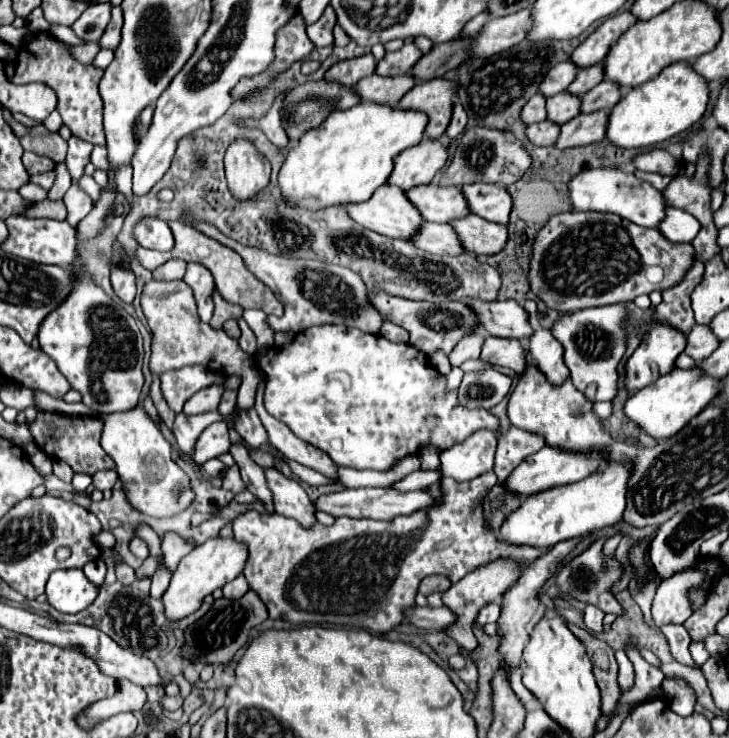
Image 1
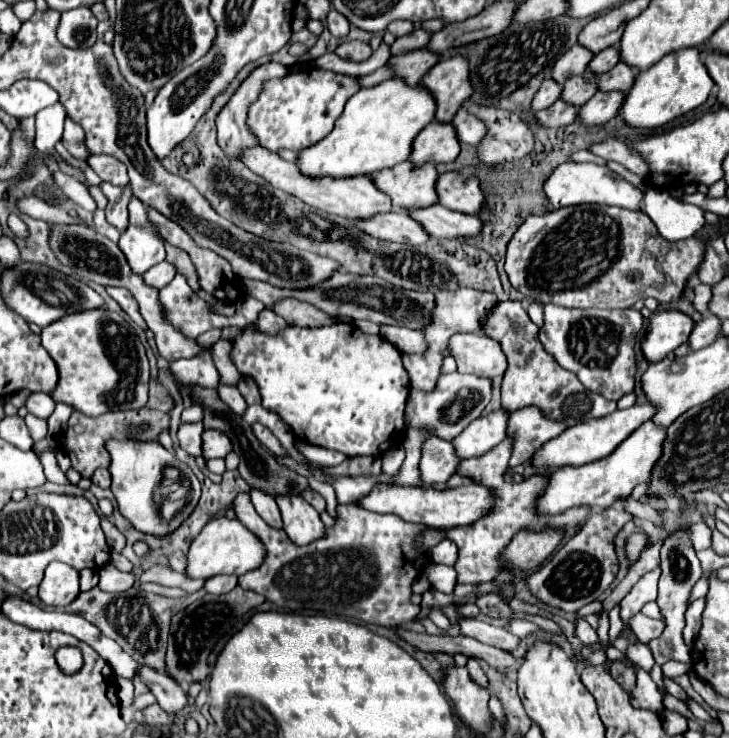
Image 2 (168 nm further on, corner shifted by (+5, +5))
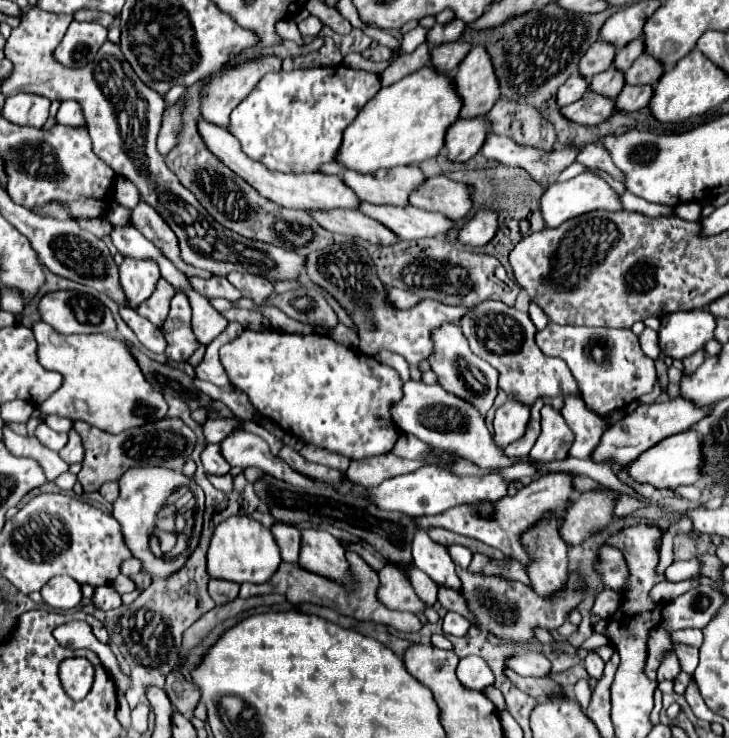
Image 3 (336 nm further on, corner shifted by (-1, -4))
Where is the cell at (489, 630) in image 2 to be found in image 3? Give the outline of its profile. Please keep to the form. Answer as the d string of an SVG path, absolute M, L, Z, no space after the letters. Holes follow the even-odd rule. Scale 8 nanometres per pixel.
M524 649L524 651L508 657L506 665L520 675L544 677L550 673L550 661L540 651L534 651L534 649Z

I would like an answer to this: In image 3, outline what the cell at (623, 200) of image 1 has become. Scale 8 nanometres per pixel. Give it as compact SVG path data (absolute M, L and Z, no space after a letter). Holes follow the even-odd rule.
M580 173L574 179L562 181L562 183L552 183L546 193L542 195L542 217L546 227L558 227L564 221L578 217L582 213L588 211L596 211L596 209L604 209L604 211L620 211L624 209L620 195L598 175L594 173Z

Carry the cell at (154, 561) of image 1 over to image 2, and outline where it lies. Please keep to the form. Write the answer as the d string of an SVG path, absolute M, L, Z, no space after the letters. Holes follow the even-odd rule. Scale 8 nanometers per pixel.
M106 564L106 568L100 568L98 574L100 574L98 588L104 592L126 592L134 586L134 574L132 572L124 574L116 570L112 564Z

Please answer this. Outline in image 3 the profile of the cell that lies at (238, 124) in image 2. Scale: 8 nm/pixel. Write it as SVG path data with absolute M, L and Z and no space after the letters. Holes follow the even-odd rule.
M262 57L256 61L246 61L236 69L214 77L206 87L202 97L202 117L208 123L228 129L230 111L248 97L248 93L258 85L258 81L272 71L280 71L282 61L278 57Z

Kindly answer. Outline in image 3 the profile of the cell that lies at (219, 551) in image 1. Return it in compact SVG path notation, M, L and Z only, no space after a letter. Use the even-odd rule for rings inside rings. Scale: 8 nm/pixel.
M246 515L230 517L216 527L206 559L208 559L208 575L210 577L228 579L228 581L232 581L230 577L236 577L236 579L240 579L236 583L268 581L276 573L276 569L282 561L278 545L274 541L270 529L266 529L264 525L260 525L258 521L254 521ZM246 577L266 577L266 579L246 579Z

